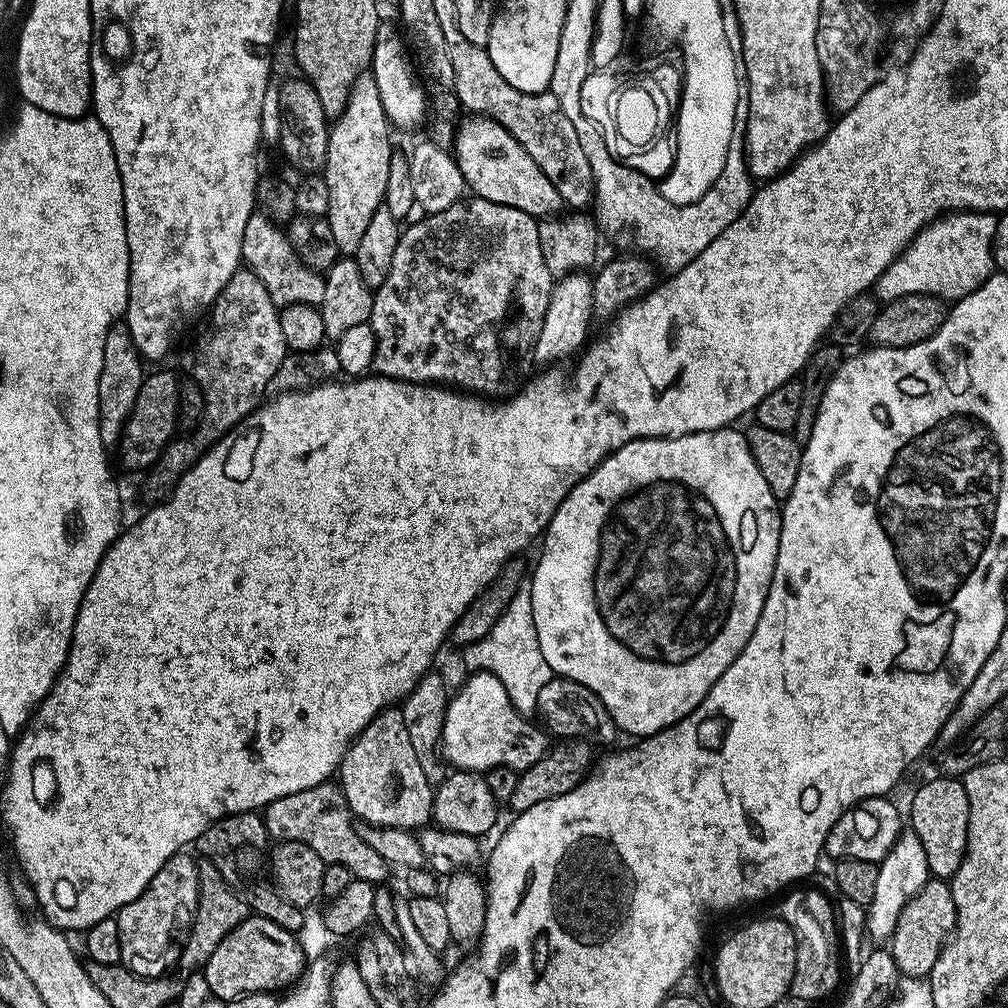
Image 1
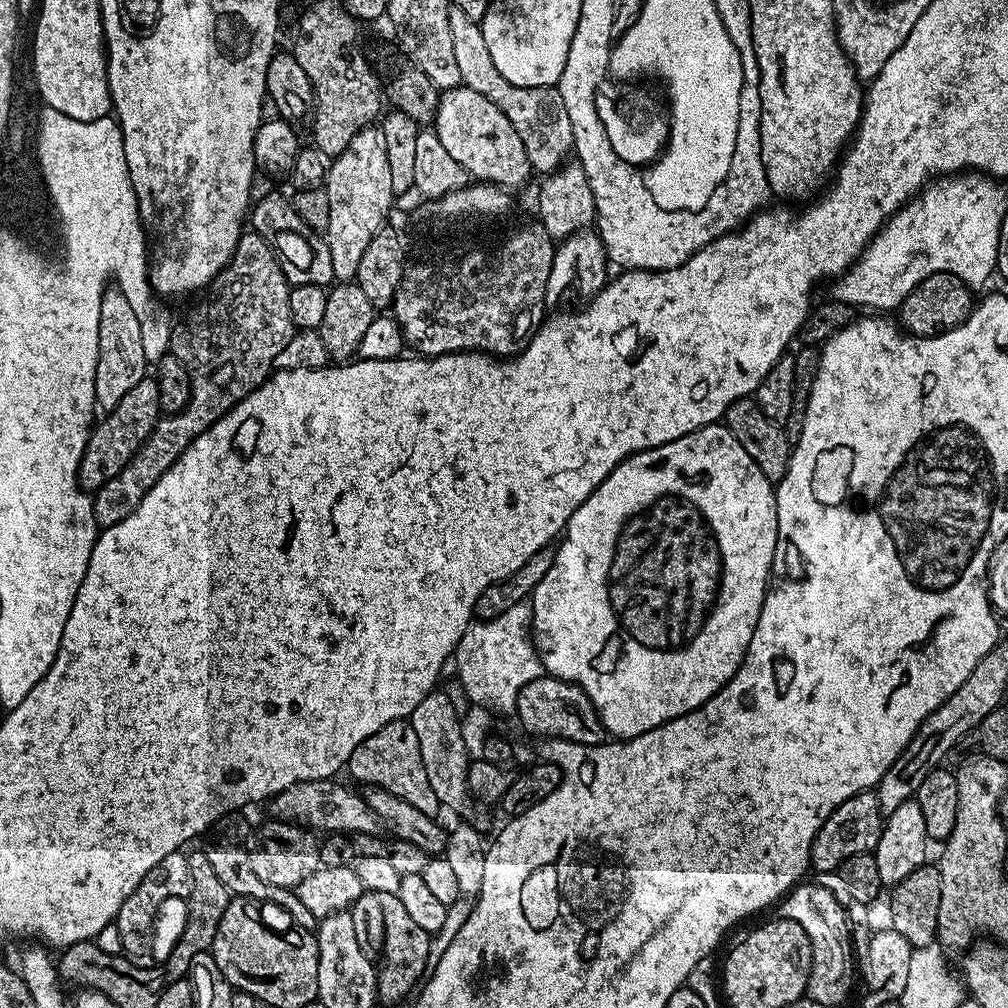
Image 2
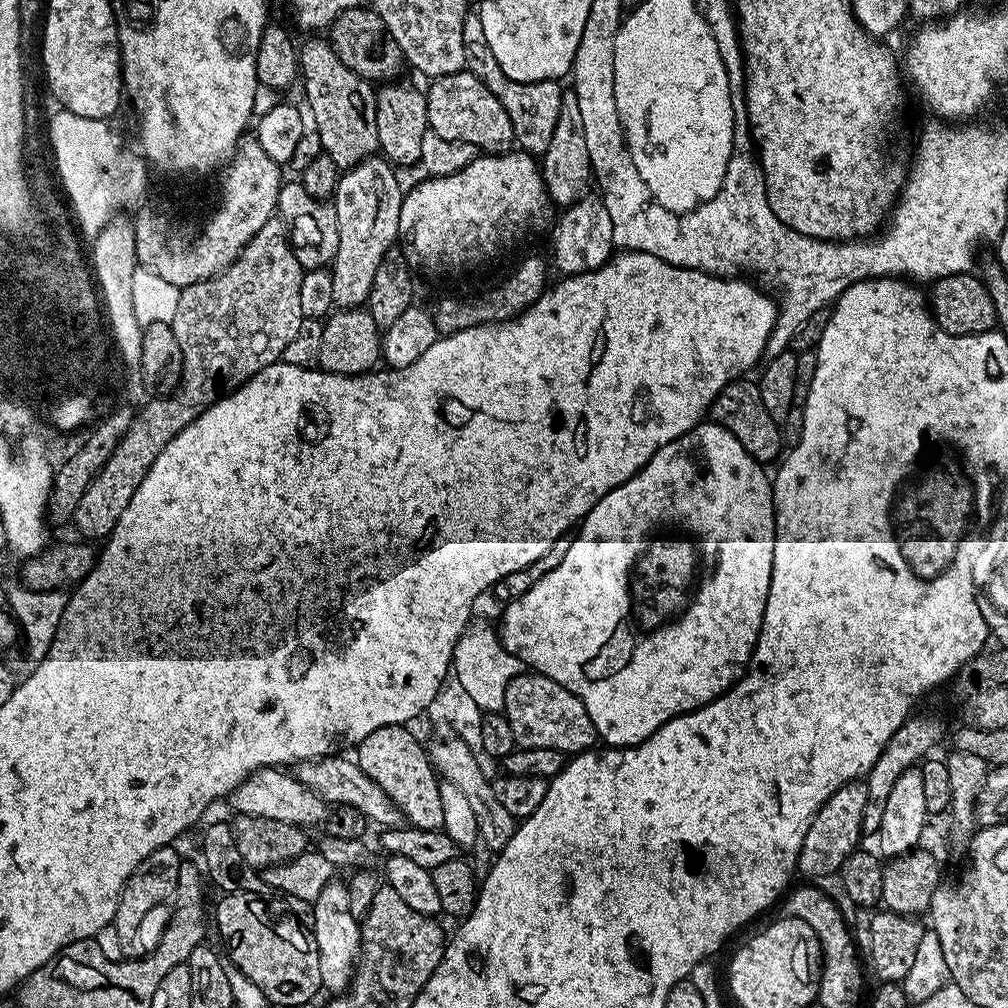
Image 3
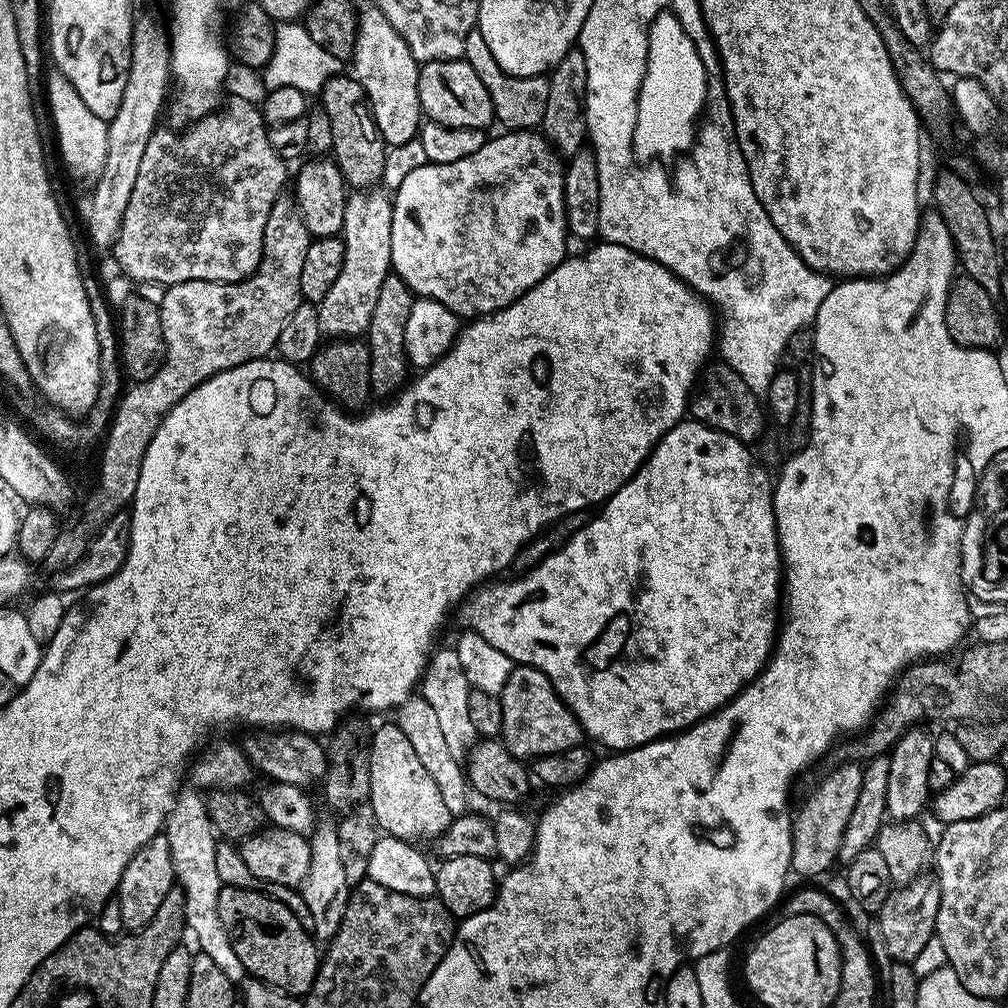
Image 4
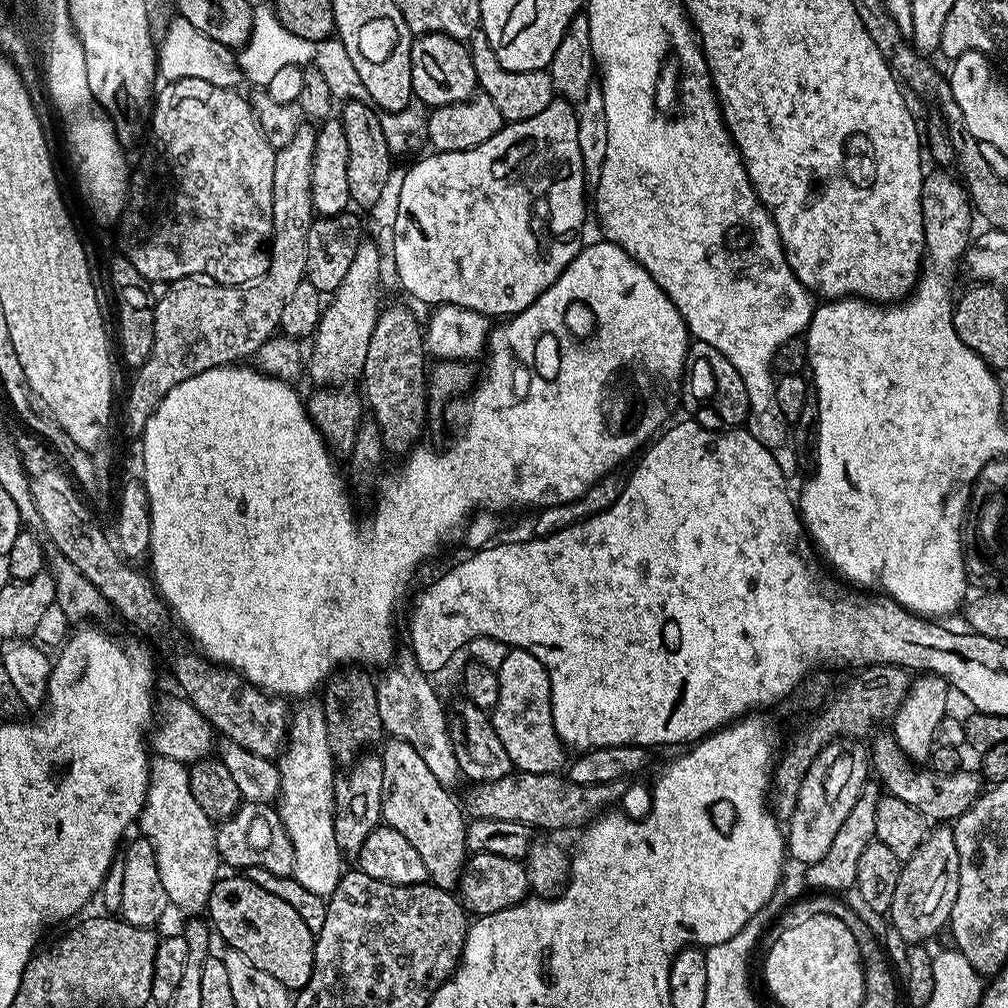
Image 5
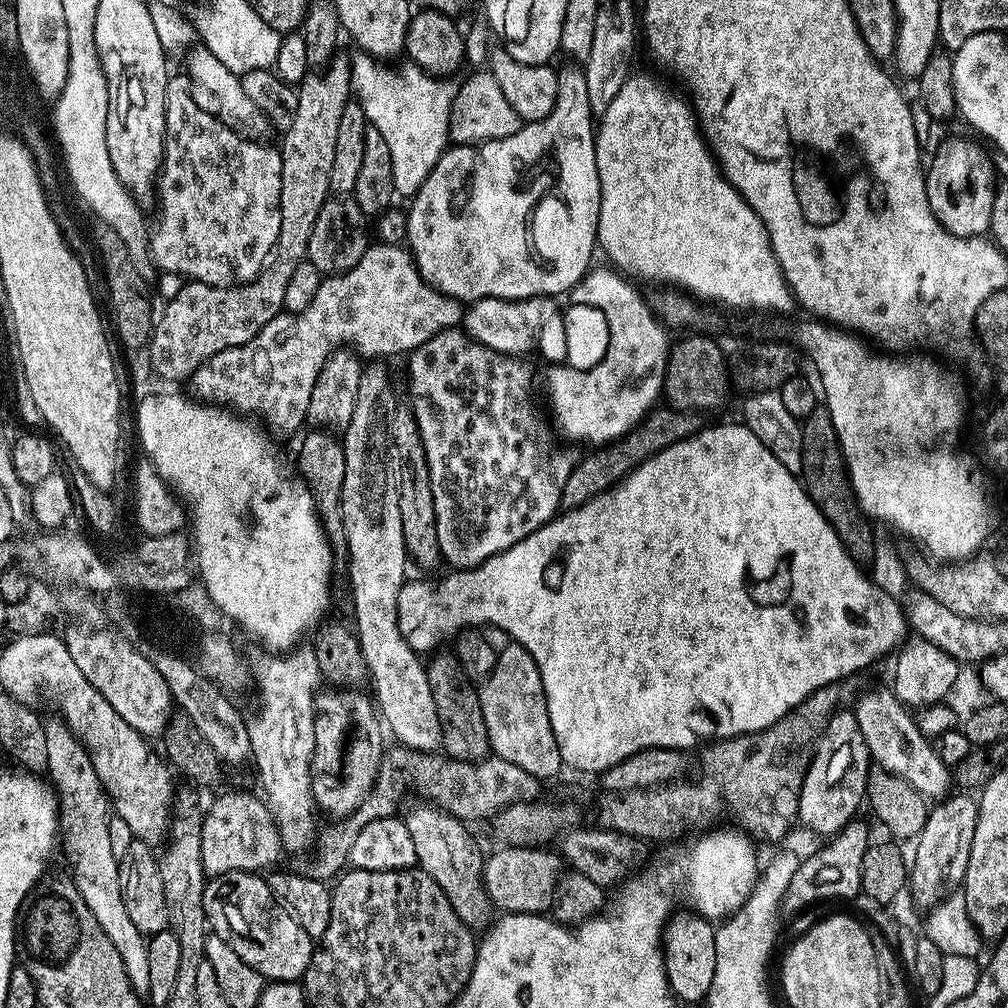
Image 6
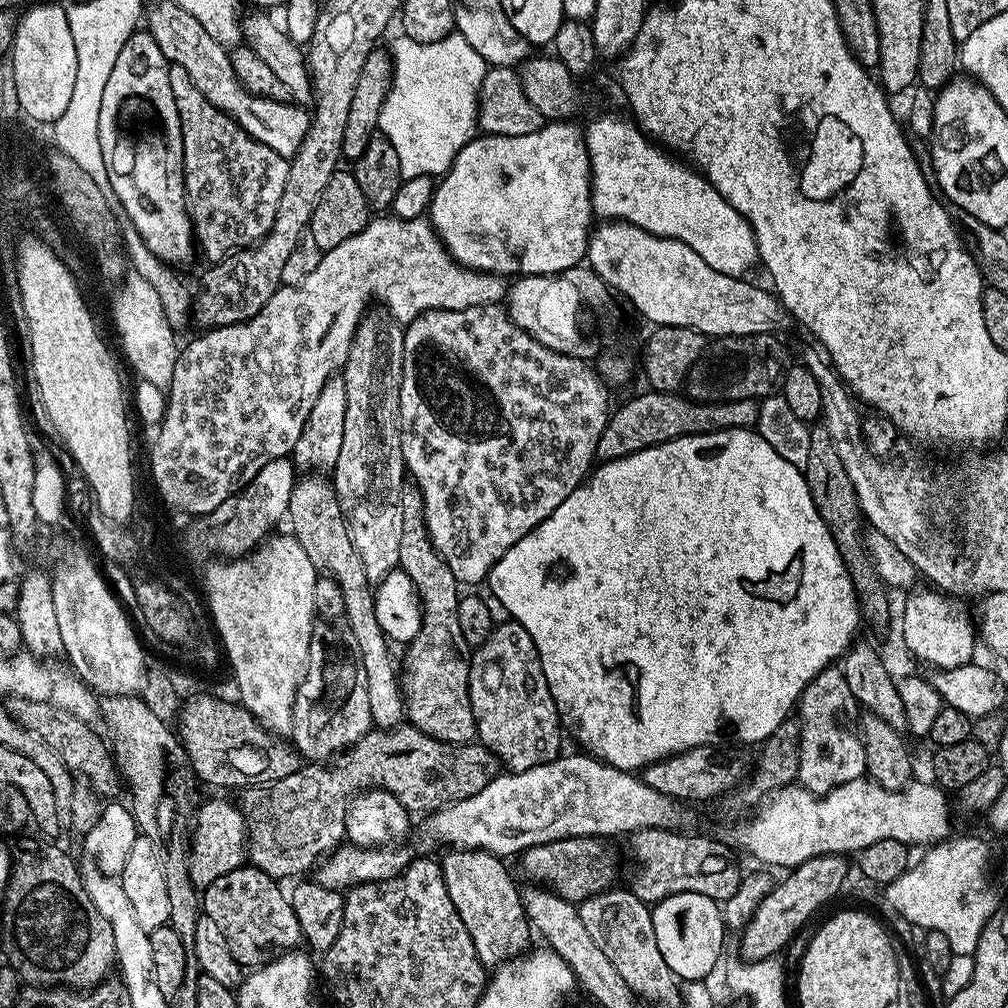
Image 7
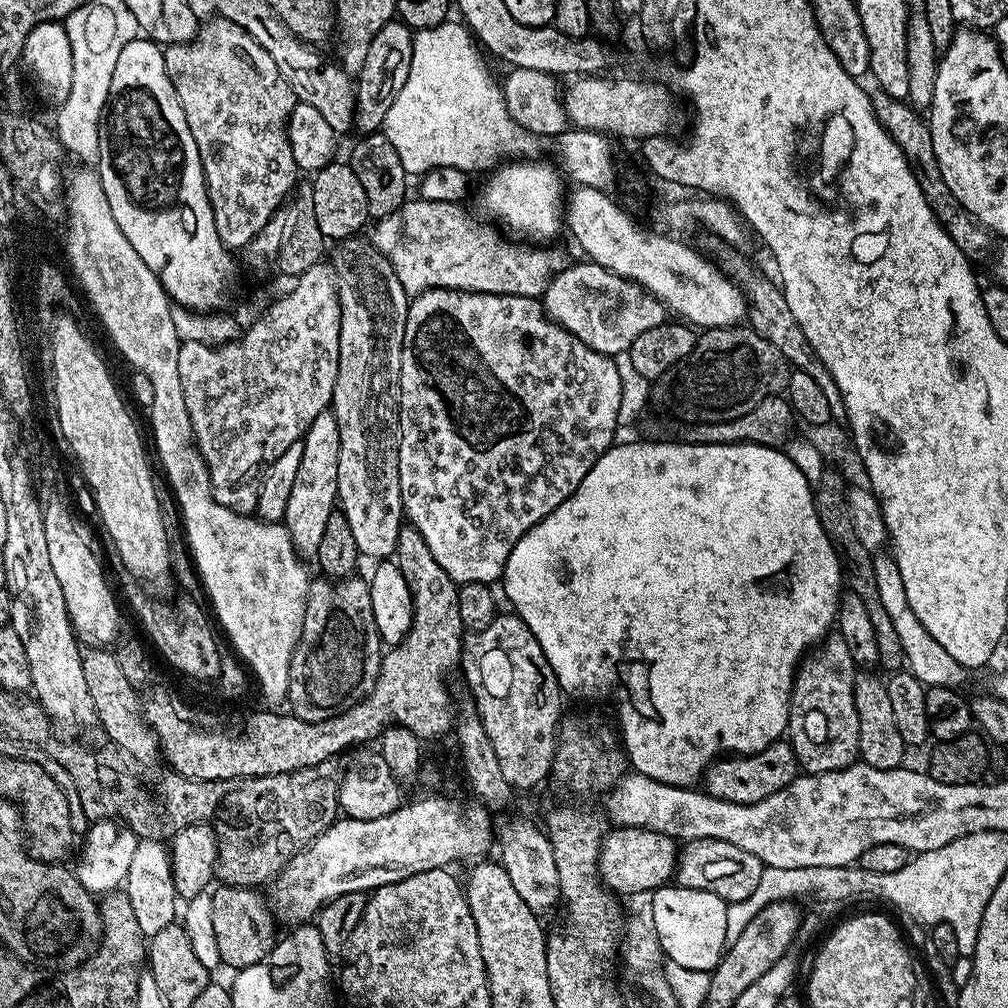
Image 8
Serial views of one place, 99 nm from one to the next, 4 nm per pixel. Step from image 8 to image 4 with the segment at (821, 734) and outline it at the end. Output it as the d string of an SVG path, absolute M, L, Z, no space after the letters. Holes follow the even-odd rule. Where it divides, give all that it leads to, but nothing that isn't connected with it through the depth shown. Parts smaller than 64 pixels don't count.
M847 762L836 768L816 789L812 797L795 813L792 821L792 867L802 878L820 876L837 863L842 846L842 836L850 814L854 814L854 802L858 802L858 790L862 790L862 768L859 763Z

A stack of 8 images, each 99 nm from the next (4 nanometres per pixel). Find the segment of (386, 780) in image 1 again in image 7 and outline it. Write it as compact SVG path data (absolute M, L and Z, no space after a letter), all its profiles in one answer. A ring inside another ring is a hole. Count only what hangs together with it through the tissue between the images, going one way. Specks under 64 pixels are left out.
M449 849L445 853L444 858L441 857L440 863L444 871L446 890L450 894L450 902L454 902L454 906L474 942L474 950L484 963L485 969L495 969L498 962L511 960L521 955L529 947L530 925L527 916L524 915L521 889L519 887L516 889L515 882L508 877L508 868L504 865L507 863L501 857L493 855L492 852L476 849Z

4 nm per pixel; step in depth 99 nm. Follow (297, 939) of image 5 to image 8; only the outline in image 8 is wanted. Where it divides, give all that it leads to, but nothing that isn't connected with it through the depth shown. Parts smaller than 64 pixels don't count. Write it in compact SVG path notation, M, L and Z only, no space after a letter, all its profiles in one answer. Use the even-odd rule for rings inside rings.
M224 886L221 887L221 892L218 890L212 892L212 901L214 902L214 935L216 937L216 941L218 942L218 954L220 955L220 963L221 965L227 966L229 964L232 967L232 970L239 970L241 968L245 968L246 966L254 966L259 960L265 960L266 957L272 952L273 946L276 944L278 939L278 933L276 933L276 928L278 929L278 921L269 905L267 903L264 904L260 901L259 891L253 890L248 886Z

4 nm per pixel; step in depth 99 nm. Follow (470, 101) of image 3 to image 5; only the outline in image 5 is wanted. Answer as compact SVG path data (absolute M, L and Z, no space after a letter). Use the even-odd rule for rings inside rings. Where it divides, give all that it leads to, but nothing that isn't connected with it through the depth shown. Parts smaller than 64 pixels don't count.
M426 33L413 39L410 78L413 97L428 104L429 109L458 104L478 92L471 47L465 41L448 37L446 33Z

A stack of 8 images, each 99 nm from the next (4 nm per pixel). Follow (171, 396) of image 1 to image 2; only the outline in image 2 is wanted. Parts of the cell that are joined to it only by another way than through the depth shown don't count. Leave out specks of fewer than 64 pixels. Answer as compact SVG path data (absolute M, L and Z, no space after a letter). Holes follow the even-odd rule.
M145 378L133 386L122 397L122 402L114 406L114 410L103 417L104 421L97 423L86 442L84 457L80 463L80 483L85 489L101 488L107 480L122 474L126 462L138 454L142 445L152 437L154 426L162 418L159 406L160 387L152 378Z

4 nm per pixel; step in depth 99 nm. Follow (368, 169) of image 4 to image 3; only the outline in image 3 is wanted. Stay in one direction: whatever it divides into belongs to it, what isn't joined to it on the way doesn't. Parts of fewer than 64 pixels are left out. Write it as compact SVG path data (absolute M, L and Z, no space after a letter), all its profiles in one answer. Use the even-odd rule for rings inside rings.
M320 38L320 40L308 40L303 45L302 43L298 48L299 57L299 73L302 75L302 84L304 80L304 96L308 99L308 108L312 111L312 118L310 114L310 120L314 123L314 131L318 134L321 139L321 146L323 148L323 155L330 157L334 162L334 166L338 170L347 170L354 167L356 164L362 163L362 161L368 159L369 156L377 155L380 143L378 142L378 126L376 125L376 92L374 91L373 85L369 81L364 80L358 74L354 74L354 70L350 70L350 66L346 66L342 63L342 60L334 54L332 45L328 43L327 39Z

